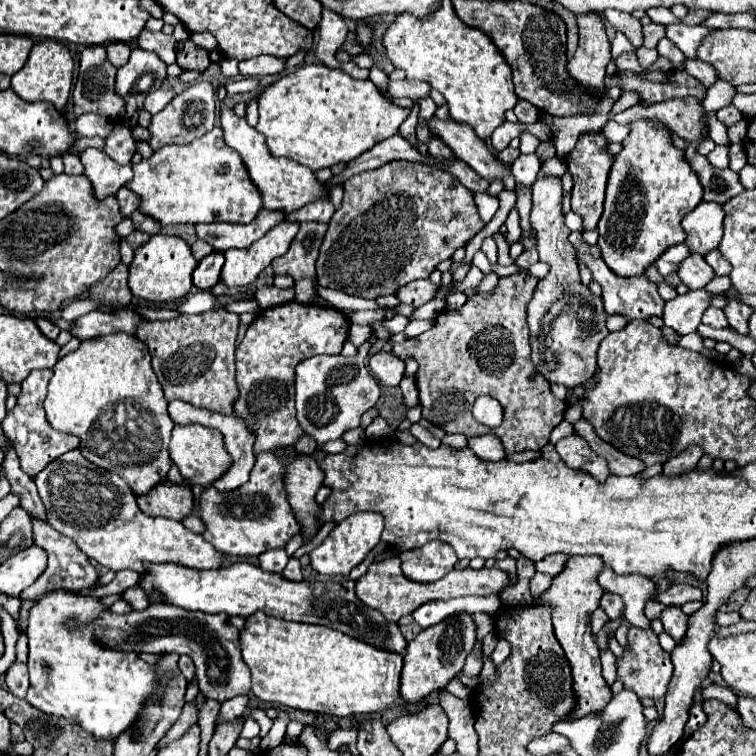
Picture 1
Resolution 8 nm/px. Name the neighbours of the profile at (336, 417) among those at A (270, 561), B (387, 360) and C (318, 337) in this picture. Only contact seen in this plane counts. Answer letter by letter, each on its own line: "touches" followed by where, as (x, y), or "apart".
A: apart
B: touches (372, 374)
C: touches (294, 384)

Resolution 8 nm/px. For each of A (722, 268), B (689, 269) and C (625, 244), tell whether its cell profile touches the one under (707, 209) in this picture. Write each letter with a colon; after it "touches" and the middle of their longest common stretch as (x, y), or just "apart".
A: touches (709, 251)
B: touches (697, 253)
C: touches (684, 216)

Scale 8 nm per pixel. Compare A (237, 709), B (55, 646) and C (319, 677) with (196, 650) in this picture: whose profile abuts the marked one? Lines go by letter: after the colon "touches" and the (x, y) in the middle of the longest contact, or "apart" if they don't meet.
A: touches (235, 697)
B: touches (107, 645)
C: touches (245, 662)

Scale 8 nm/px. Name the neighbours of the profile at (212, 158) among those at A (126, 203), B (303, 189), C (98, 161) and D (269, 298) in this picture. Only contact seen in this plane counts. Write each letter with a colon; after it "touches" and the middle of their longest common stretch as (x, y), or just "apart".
A: touches (135, 194)
B: touches (243, 164)
C: touches (132, 175)
D: apart

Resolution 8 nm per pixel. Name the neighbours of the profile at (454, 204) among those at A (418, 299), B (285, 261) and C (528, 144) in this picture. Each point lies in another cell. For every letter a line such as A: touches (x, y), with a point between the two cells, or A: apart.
A: touches (410, 282)
B: touches (318, 255)
C: apart

